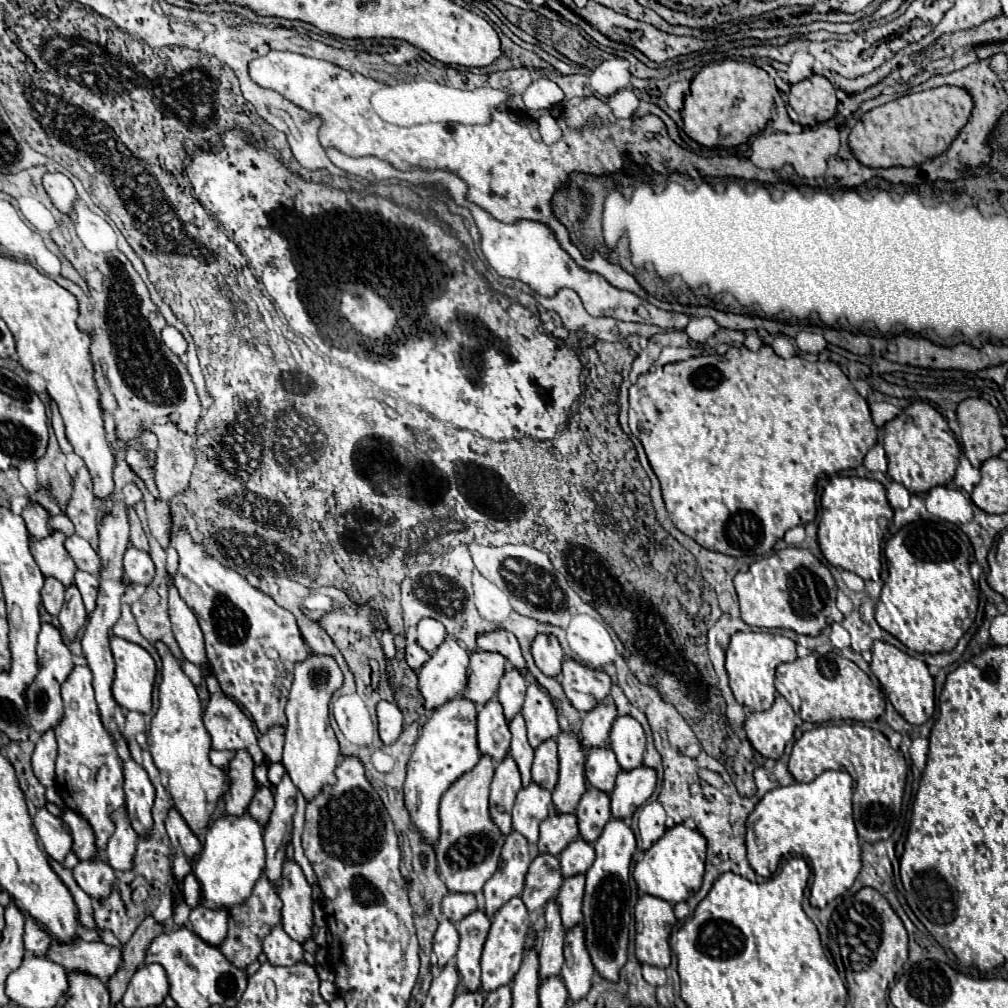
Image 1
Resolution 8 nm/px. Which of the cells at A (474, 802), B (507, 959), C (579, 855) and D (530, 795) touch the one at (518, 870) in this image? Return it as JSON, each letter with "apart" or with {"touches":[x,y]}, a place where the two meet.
{"A":{"touches":[497,865]},"B":{"touches":[504,904]},"C":"apart","D":{"touches":[524,836]}}

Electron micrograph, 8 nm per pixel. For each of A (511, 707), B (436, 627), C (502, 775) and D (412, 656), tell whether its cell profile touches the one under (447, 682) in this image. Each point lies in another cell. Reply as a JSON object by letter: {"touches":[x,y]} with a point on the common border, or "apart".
{"A":"apart","B":{"touches":[438,646]},"C":"apart","D":{"touches":[424,662]}}

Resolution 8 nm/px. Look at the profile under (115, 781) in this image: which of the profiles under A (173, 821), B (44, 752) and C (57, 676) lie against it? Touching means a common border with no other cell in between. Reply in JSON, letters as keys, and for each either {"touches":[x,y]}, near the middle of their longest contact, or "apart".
{"A":"apart","B":{"touches":[56,756]},"C":{"touches":[61,695]}}

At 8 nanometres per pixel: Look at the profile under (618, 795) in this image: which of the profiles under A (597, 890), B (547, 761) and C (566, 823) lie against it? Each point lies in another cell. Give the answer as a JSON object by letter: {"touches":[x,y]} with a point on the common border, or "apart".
{"A":{"touches":[621,818]},"B":"apart","C":"apart"}

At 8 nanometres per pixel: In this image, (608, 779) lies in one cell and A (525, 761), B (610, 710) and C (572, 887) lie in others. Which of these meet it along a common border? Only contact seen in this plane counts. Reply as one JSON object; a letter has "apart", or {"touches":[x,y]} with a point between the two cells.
{"A":"apart","B":{"touches":[598,745]},"C":"apart"}

